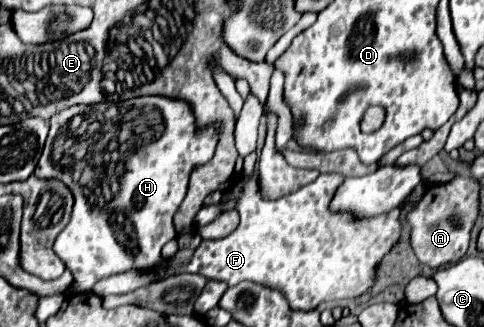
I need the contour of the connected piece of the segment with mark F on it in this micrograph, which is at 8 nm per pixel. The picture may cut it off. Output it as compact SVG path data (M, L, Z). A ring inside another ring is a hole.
M253 173L247 179L245 189L243 189L243 197L237 203L241 223L233 233L229 233L223 239L213 239L213 241L203 239L201 245L195 249L191 263L179 271L159 273L159 275L155 275L155 273L119 273L119 275L107 277L105 281L99 281L93 287L93 293L103 295L103 297L115 295L115 293L129 293L133 289L139 289L139 287L151 283L151 281L159 281L159 279L165 279L169 275L189 271L189 273L201 273L209 279L225 281L229 287L233 287L241 281L253 281L253 283L259 283L263 287L279 289L283 293L283 297L289 301L289 305L293 309L301 309L301 311L311 311L319 303L331 301L331 299L359 297L361 293L365 293L371 287L375 265L383 259L383 255L391 249L391 245L397 243L397 239L401 235L399 209L393 209L389 213L377 215L377 217L361 221L361 223L345 213L341 213L341 215L331 213L329 201L331 201L337 185L341 185L341 181L343 181L341 175L319 175L313 183L301 187L299 191L295 191L291 195L285 195L277 201L263 201L259 195L257 173Z

